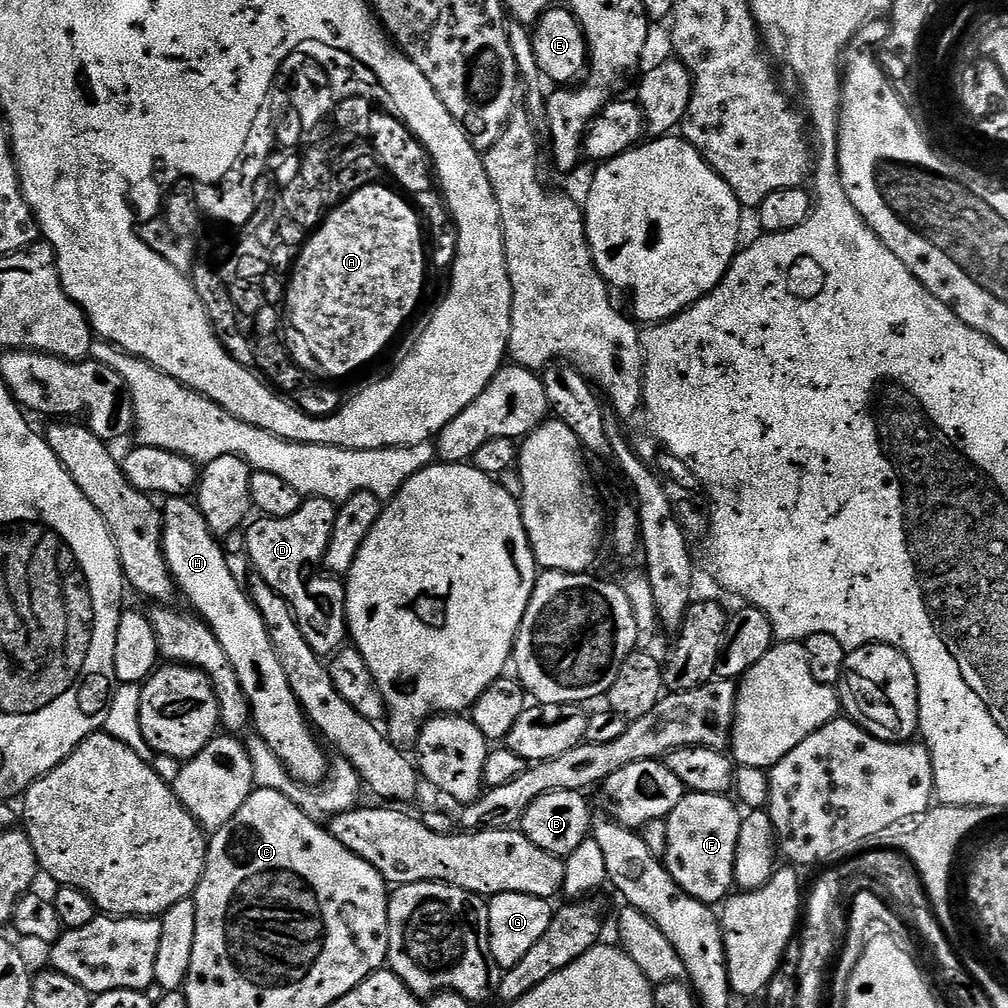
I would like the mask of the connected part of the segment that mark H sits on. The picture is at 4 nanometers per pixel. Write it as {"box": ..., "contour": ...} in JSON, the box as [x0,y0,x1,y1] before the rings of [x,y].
{"box":[162,498,330,786],"contour":[[[172,498],[163,505],[164,538],[162,547],[168,569],[175,587],[184,591],[186,599],[192,603],[191,611],[207,624],[218,638],[218,646],[226,654],[229,666],[235,670],[238,686],[248,699],[250,720],[254,725],[255,735],[261,736],[270,750],[284,763],[286,770],[298,783],[307,786],[320,786],[329,778],[330,757],[324,753],[325,745],[318,739],[312,724],[304,711],[300,709],[298,698],[294,698],[294,690],[290,690],[290,681],[286,678],[286,670],[282,670],[282,662],[278,662],[278,650],[274,650],[274,642],[270,642],[270,634],[266,634],[266,622],[262,614],[254,606],[251,595],[240,585],[238,577],[232,573],[230,557],[221,548],[221,541],[210,530],[206,518],[200,513],[195,503],[188,498]]]}

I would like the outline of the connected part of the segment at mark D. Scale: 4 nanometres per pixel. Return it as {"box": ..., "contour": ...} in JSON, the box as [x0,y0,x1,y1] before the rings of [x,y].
{"box":[246,498,348,658],"contour":[[[308,498],[297,512],[286,518],[256,518],[246,528],[246,556],[260,571],[259,579],[265,580],[291,606],[298,626],[306,634],[306,642],[321,658],[339,652],[348,636],[344,584],[331,574],[312,569],[323,565],[337,511],[333,501]]]}

